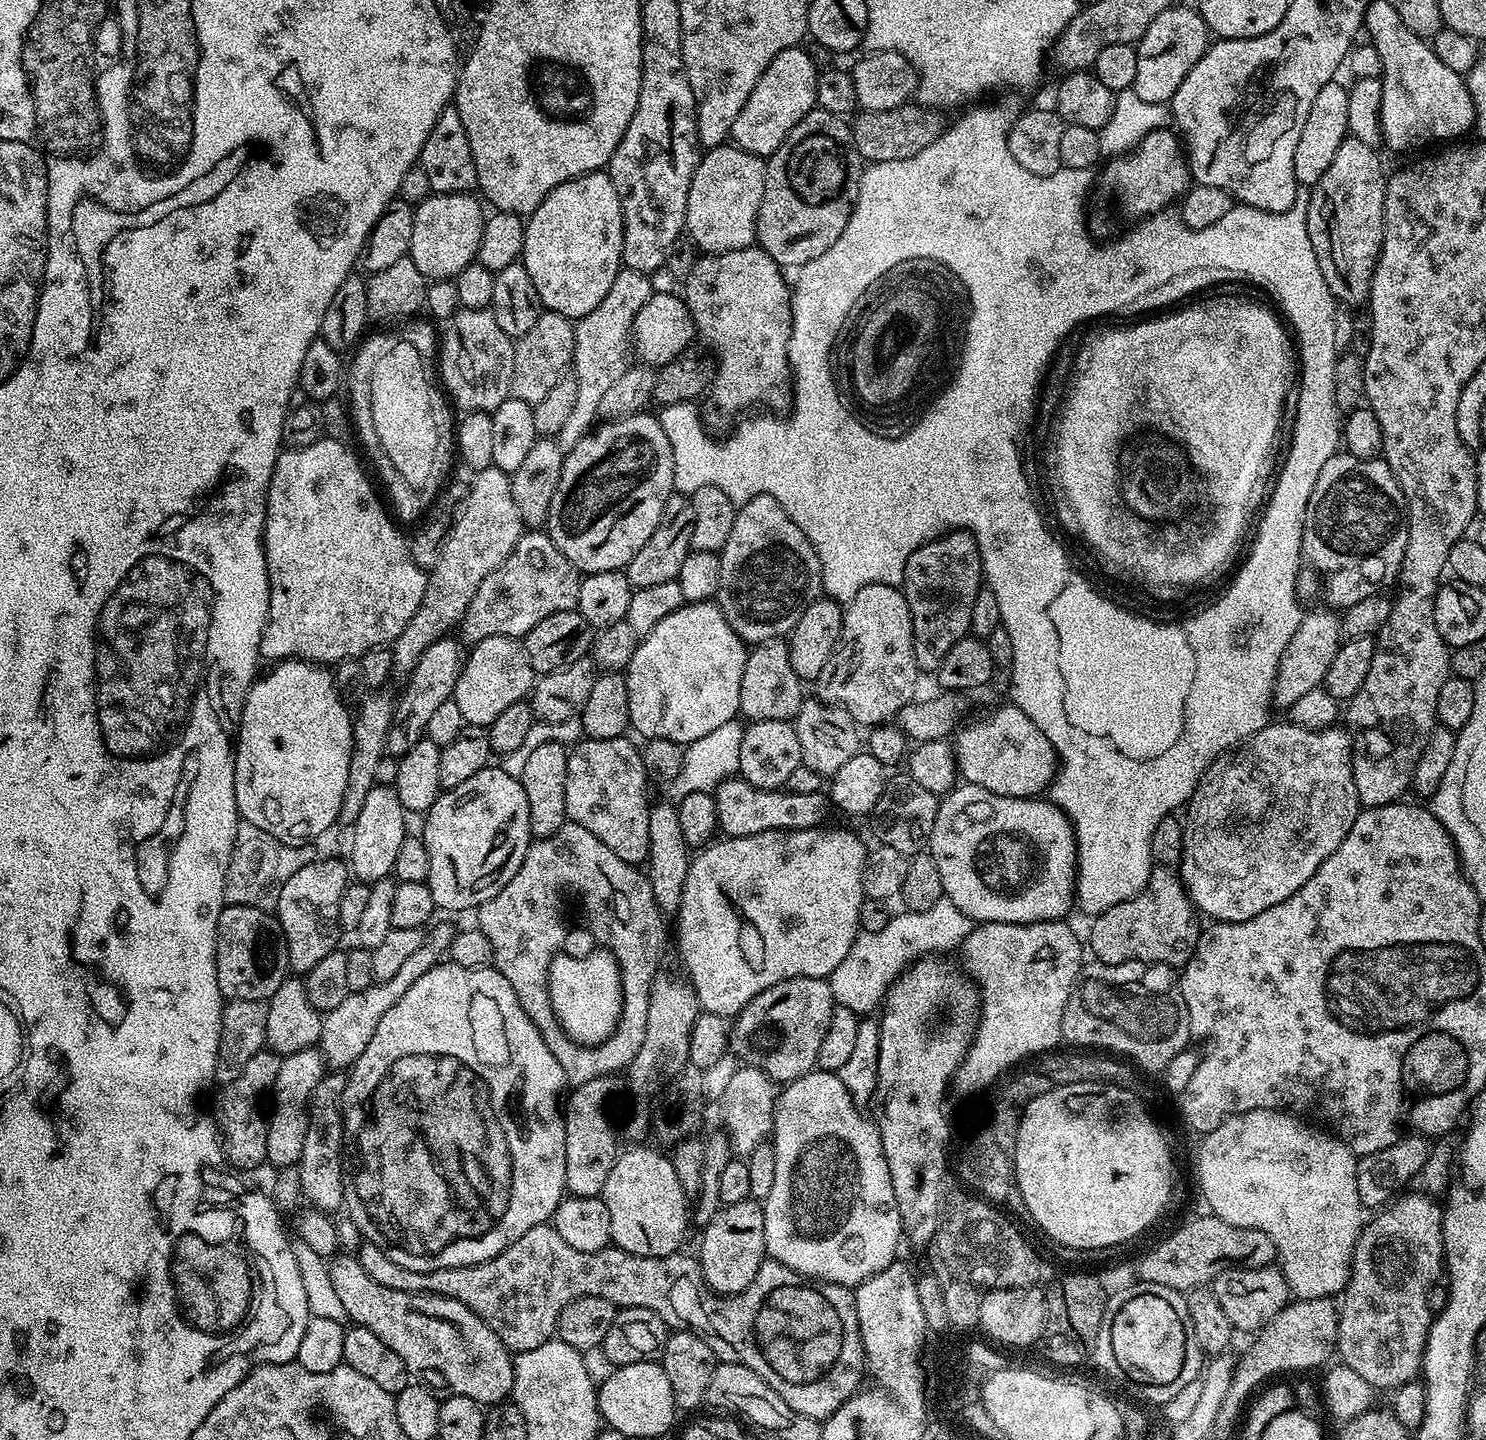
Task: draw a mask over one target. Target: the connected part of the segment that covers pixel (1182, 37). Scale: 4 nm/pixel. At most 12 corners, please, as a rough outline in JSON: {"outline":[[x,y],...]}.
{"outline":[[1173,6],[1135,45],[1130,91],[1167,105],[1209,43],[1195,7]]}

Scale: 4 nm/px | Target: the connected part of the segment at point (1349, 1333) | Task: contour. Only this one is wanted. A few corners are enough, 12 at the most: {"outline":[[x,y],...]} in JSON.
{"outline":[[1412,1190],[1360,1230],[1335,1351],[1373,1389],[1417,1379],[1444,1210]]}

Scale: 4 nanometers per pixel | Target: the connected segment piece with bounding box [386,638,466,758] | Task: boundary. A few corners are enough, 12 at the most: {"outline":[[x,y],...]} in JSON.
{"outline":[[459,639],[434,642],[406,678],[386,738],[399,758],[425,739],[464,669]]}

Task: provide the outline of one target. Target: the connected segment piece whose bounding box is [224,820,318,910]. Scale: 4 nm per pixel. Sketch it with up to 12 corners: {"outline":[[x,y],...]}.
{"outline":[[236,825],[226,870],[229,905],[275,909],[282,886],[317,859]]}

